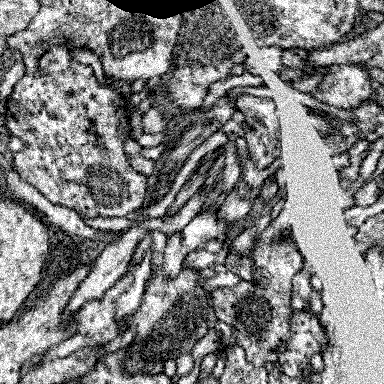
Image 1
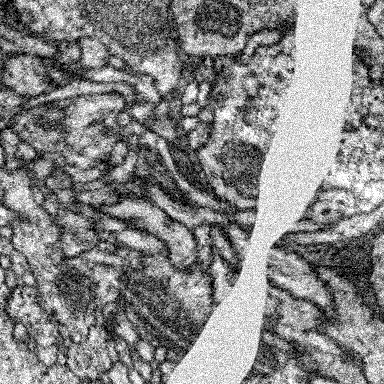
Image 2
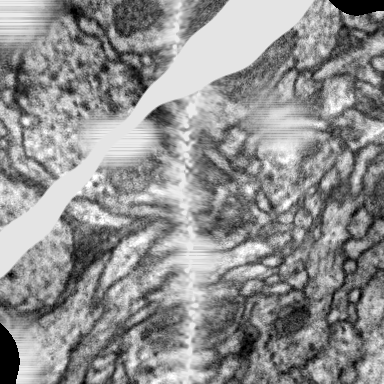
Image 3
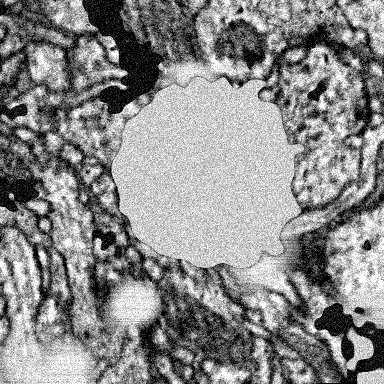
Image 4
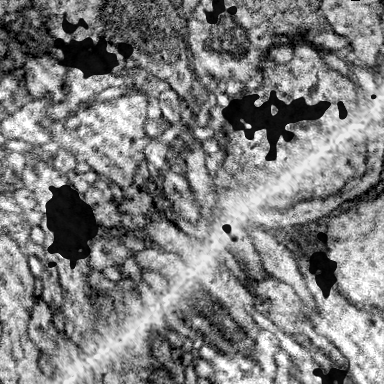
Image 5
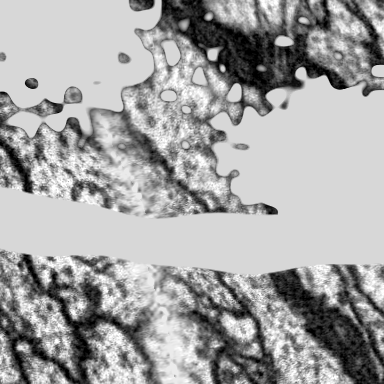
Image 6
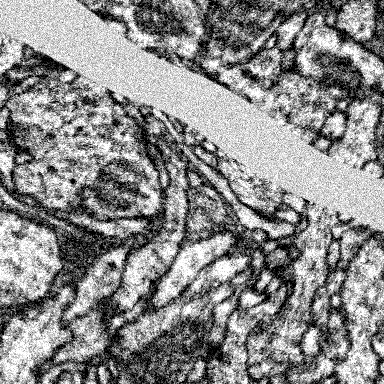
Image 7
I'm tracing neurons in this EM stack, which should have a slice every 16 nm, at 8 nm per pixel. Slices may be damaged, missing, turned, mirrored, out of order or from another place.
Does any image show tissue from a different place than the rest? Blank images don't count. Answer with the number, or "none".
6

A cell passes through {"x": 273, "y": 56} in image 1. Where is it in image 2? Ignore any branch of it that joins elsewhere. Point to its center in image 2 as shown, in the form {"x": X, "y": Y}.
{"x": 95, "y": 56}

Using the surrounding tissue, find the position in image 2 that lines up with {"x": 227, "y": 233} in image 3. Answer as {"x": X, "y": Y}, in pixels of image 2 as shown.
{"x": 171, "y": 196}

